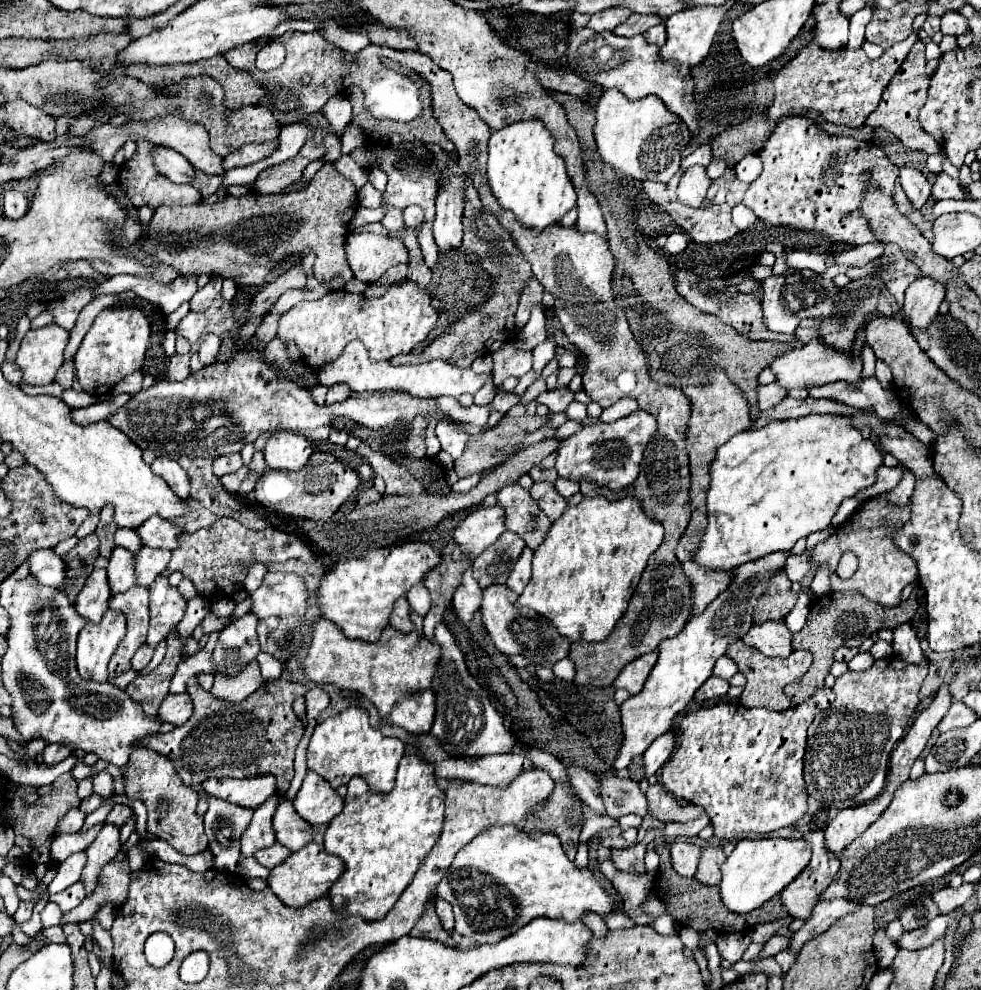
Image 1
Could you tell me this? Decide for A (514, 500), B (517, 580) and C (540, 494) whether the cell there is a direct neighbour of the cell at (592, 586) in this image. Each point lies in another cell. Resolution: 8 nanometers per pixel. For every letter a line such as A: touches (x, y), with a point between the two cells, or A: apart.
A: touches (545, 536)
B: touches (530, 572)
C: touches (561, 514)

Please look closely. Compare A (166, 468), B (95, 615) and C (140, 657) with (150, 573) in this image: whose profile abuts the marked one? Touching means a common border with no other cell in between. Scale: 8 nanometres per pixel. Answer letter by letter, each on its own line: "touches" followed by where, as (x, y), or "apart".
A: apart
B: apart
C: apart

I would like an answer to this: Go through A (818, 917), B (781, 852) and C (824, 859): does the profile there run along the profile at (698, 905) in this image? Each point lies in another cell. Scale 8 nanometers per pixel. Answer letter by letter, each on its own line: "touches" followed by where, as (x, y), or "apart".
A: apart
B: touches (740, 913)
C: touches (782, 906)

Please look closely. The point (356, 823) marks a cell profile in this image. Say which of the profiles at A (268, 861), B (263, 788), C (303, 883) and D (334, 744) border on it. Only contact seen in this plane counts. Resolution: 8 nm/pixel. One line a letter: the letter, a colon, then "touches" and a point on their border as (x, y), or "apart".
A: apart
B: apart
C: touches (340, 859)
D: touches (373, 790)

